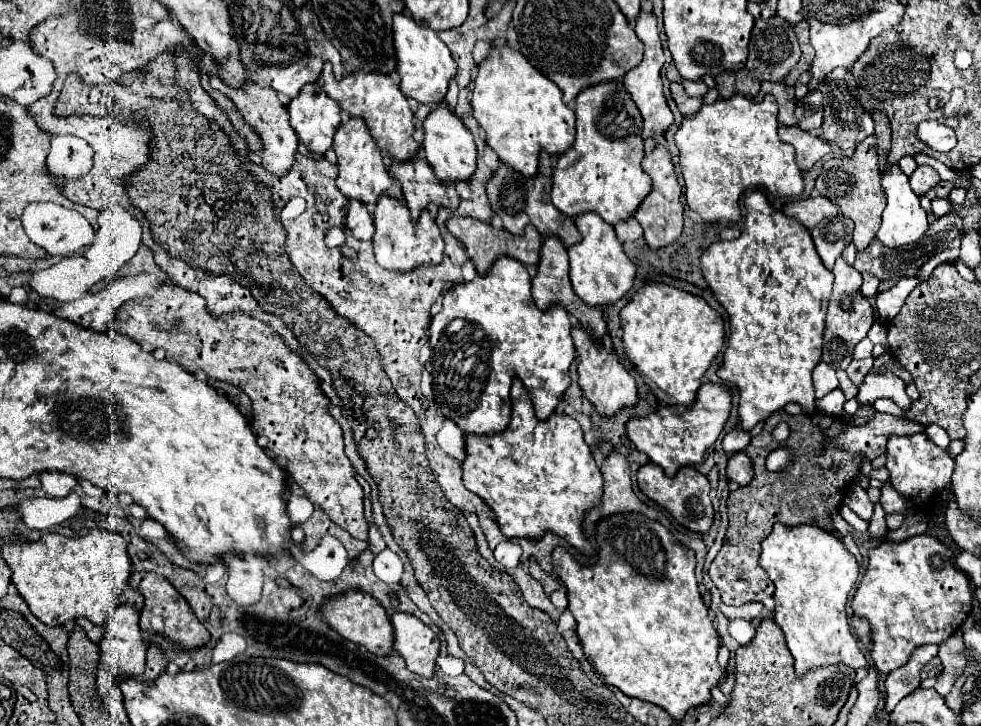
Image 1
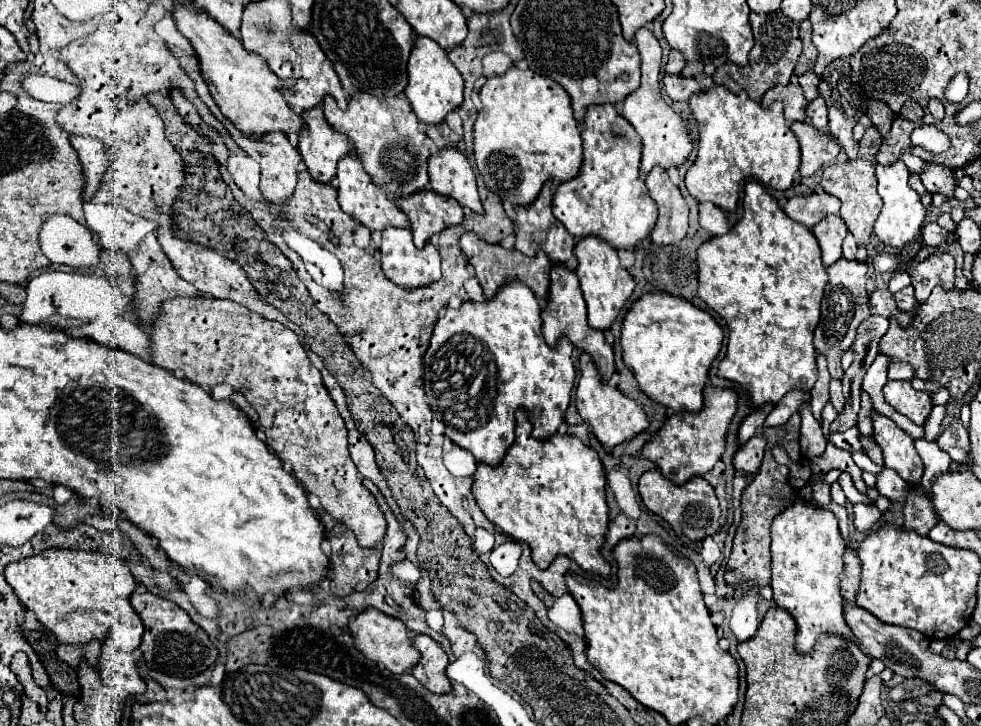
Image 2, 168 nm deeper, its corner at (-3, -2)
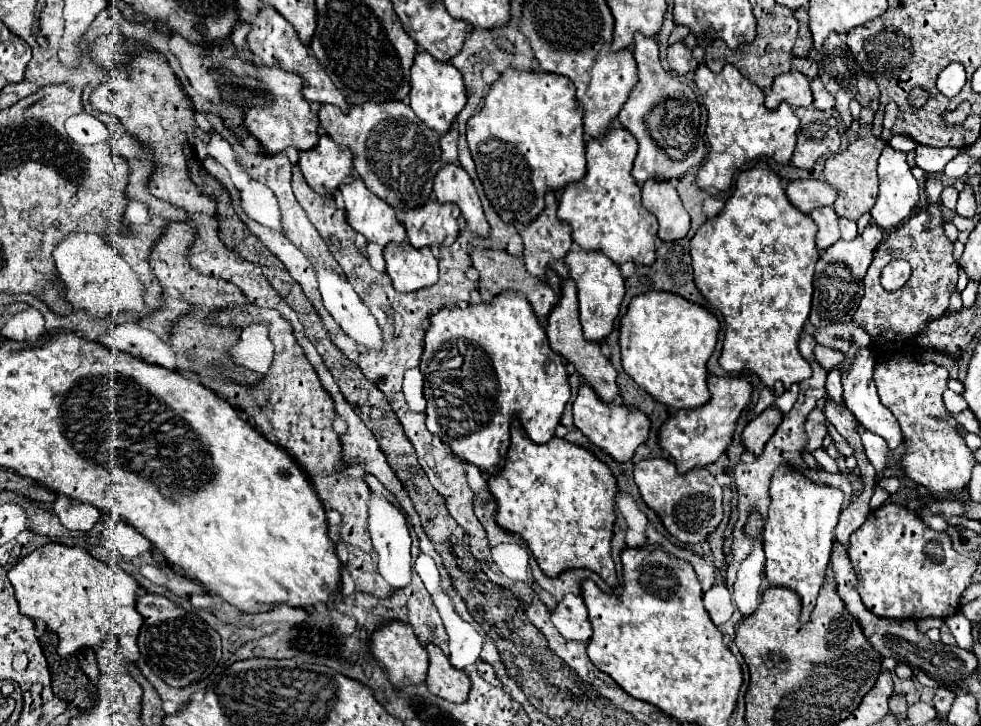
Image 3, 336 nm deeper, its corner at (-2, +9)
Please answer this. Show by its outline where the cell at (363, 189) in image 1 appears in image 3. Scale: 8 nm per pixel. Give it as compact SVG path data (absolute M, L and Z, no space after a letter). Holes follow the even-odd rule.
M352 175L350 183L340 185L342 197L344 197L344 209L346 209L346 217L348 223L354 227L354 231L362 233L368 241L378 243L380 247L386 247L390 241L394 243L404 243L406 241L406 229L404 223L396 219L396 211L392 205L388 205L386 201L382 201L380 197L376 197L362 181L362 177Z

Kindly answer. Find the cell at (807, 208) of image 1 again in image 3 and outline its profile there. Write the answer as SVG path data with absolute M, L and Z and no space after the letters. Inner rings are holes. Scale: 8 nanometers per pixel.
M820 179L790 181L786 187L786 195L790 203L806 215L816 207L832 205L836 201L836 189Z

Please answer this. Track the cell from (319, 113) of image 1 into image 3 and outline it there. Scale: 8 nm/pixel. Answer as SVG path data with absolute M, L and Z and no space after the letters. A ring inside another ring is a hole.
M324 133L320 135L316 147L300 151L298 165L306 183L318 193L332 193L354 173L350 149L344 149Z

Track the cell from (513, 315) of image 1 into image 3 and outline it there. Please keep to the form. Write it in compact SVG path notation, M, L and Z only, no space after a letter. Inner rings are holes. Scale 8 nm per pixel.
M502 291L500 295L496 295L492 299L492 303L478 303L478 305L466 305L466 307L444 307L438 313L434 313L430 317L430 327L426 331L424 337L424 353L420 359L420 371L424 375L424 397L428 401L428 409L426 409L426 425L428 431L434 431L436 435L442 435L442 439L446 439L446 443L450 443L454 455L458 455L462 461L474 463L478 469L492 473L494 469L502 467L504 463L504 449L508 449L510 445L510 421L512 417L518 417L522 421L524 431L528 433L528 437L534 443L548 443L554 437L554 429L560 423L562 411L570 399L570 385L568 385L568 373L566 373L566 361L562 355L558 355L556 351L552 351L552 347L548 345L546 339L546 331L542 327L542 321L536 317L532 305L528 303L528 299L516 291Z

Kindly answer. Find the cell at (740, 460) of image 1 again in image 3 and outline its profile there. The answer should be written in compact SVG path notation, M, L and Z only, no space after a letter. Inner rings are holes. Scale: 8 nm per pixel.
M768 407L766 411L762 411L756 419L752 419L746 429L742 431L742 443L746 447L746 451L760 455L766 441L772 437L772 433L776 431L776 427L782 421L782 413L774 407Z

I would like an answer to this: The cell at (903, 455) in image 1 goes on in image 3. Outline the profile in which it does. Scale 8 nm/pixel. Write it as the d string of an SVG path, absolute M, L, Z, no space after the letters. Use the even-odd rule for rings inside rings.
M860 349L856 361L852 363L850 369L844 369L844 363L836 365L840 371L842 371L842 385L844 385L844 403L846 407L856 415L858 423L864 425L868 431L880 435L888 447L894 451L898 449L900 445L904 445L904 437L902 437L902 431L900 431L900 425L898 421L894 419L894 415L882 407L880 399L878 399L878 393L876 393L876 385L874 385L874 379L872 379L872 373L874 373L874 359L870 355L870 349Z

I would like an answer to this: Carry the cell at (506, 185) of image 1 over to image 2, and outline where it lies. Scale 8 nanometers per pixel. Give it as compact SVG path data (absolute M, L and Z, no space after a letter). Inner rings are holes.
M549 180L543 186L539 198L531 206L515 208L517 210L517 222L515 222L517 242L515 242L515 248L525 256L535 256L537 250L543 250L549 256L549 260L553 260L553 264L563 264L565 268L575 272L575 268L577 268L577 258L573 254L575 238L571 234L567 234L565 226L551 214L551 200L553 200L553 194L551 194L551 180Z

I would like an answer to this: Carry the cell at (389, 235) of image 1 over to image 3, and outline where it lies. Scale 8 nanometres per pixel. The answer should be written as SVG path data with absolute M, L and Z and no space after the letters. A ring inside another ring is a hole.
M388 243L384 247L386 273L396 291L416 291L438 281L438 261L430 247L416 249L410 243Z

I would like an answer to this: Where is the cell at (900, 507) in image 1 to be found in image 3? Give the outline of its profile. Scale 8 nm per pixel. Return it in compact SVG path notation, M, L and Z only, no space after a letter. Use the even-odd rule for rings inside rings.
M858 425L858 433L862 437L862 443L864 443L864 449L866 449L866 455L870 459L870 463L874 465L876 473L878 475L884 475L884 471L888 469L890 465L890 449L886 445L886 441L870 431L866 431L862 425Z

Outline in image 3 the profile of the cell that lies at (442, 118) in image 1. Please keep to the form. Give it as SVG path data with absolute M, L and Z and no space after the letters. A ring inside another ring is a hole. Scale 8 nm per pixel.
M446 163L434 177L434 195L440 203L452 201L460 207L468 227L478 235L488 235L488 221L482 211L476 187L462 165Z

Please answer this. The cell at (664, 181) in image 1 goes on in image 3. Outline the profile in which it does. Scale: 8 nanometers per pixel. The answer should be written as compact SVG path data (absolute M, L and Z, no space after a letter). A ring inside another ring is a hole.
M650 179L642 185L642 203L658 219L658 237L662 241L676 241L686 237L690 229L690 217L682 205L682 199L668 179Z

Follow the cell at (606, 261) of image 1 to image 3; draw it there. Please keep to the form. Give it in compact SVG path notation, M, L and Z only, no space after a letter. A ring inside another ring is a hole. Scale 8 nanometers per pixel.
M570 251L564 261L570 267L570 277L574 277L578 287L580 323L582 323L584 335L590 341L600 341L612 331L614 319L620 311L620 303L626 291L620 267L612 263L612 259L606 259L602 251Z

